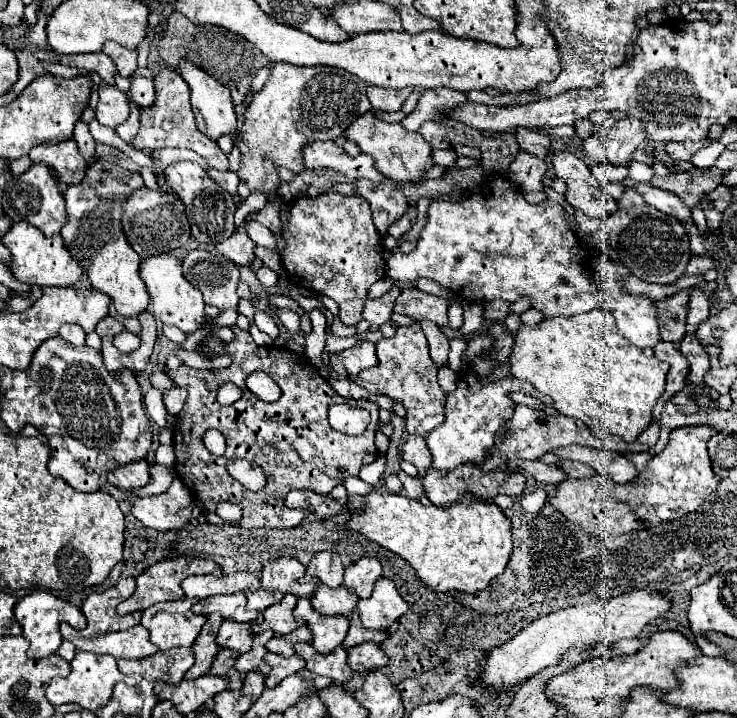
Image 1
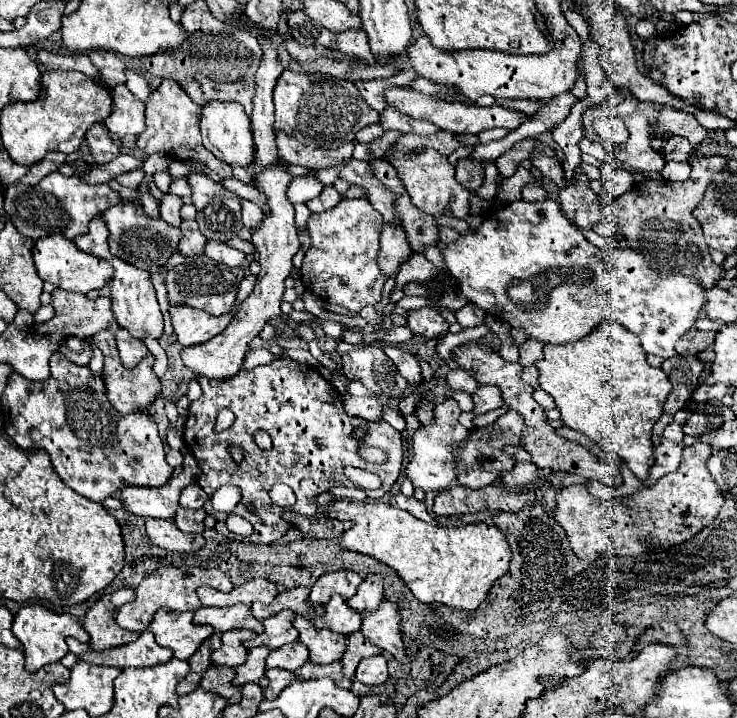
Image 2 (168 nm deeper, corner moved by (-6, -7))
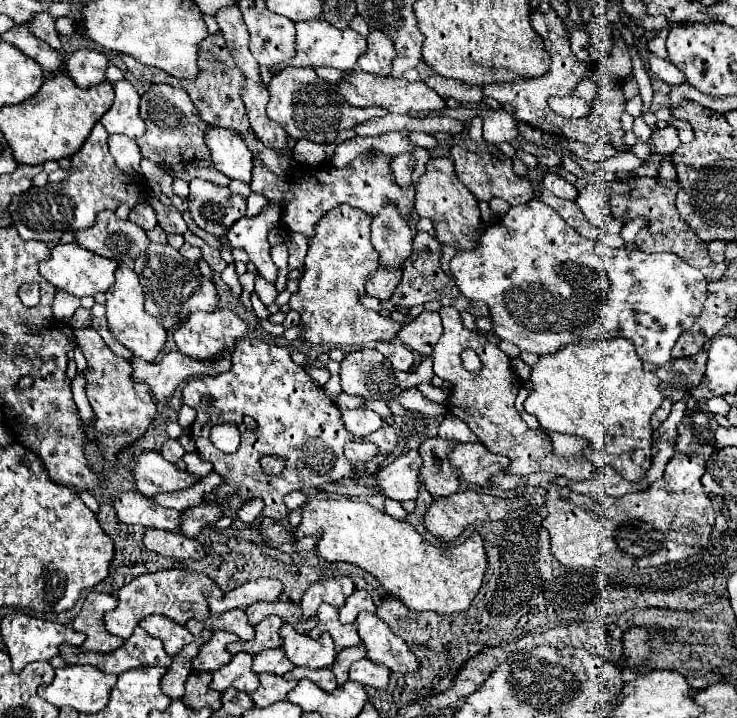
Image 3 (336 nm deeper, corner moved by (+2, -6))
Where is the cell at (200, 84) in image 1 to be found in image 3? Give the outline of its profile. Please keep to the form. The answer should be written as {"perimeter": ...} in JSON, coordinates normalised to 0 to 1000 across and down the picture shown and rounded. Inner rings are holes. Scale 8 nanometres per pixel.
{"perimeter":[[[285,178],[280,201],[288,212],[288,228],[315,251],[339,256],[342,251],[342,212],[334,206],[331,192],[320,181]]]}

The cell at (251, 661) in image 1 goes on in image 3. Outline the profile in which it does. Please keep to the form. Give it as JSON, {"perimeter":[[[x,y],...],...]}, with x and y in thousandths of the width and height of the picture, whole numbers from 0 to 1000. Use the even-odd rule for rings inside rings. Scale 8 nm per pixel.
{"perimeter":[[[320,911],[315,914],[315,919],[296,930],[290,939],[288,939],[288,950],[285,950],[285,958],[293,961],[293,964],[307,964],[307,958],[320,958],[326,964],[334,964],[334,967],[342,967],[347,958],[350,958],[350,942],[342,936],[342,914],[339,911]]]}

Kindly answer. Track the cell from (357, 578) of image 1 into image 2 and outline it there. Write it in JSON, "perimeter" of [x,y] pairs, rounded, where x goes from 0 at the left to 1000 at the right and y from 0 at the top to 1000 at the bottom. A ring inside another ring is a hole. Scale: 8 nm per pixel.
{"perimeter":[[[497,801],[494,809],[486,815],[486,823],[480,831],[472,834],[475,845],[483,848],[483,851],[507,851],[513,848],[518,831],[521,831],[521,823],[518,823],[518,804],[516,801]]]}

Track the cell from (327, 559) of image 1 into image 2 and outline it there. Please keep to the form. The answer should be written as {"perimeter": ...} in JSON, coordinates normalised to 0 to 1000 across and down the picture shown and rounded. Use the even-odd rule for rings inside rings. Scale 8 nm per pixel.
{"perimeter":[[[483,795],[442,798],[442,801],[431,804],[418,834],[423,837],[423,843],[440,843],[453,826],[475,834],[483,826],[483,818],[488,815],[488,809],[491,809],[491,804]]]}

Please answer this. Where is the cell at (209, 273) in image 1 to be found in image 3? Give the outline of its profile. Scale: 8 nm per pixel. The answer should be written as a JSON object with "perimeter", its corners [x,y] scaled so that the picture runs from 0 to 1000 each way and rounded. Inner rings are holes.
{"perimeter":[[[204,337],[198,351],[190,351],[182,362],[182,379],[190,387],[190,398],[195,404],[195,432],[206,437],[225,460],[242,457],[255,437],[274,432],[290,435],[296,432],[296,404],[293,398],[271,382],[266,368],[258,368],[247,359],[242,348],[231,340]]]}

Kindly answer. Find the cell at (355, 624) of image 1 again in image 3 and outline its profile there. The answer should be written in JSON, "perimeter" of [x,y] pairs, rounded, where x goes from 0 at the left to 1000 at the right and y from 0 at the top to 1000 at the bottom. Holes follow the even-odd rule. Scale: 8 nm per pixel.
{"perimeter":[[[488,897],[486,903],[467,903],[456,919],[453,919],[453,928],[450,928],[450,936],[456,942],[456,950],[459,955],[464,955],[469,947],[472,947],[472,933],[475,933],[475,925],[483,922],[483,919],[491,919],[497,916],[497,903],[494,897]]]}

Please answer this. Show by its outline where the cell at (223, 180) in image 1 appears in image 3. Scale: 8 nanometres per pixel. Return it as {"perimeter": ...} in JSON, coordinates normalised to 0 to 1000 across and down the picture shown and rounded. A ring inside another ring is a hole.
{"perimeter":[[[366,284],[345,304],[326,304],[315,312],[312,323],[307,323],[307,331],[315,345],[331,345],[339,357],[339,362],[347,368],[350,379],[364,390],[374,393],[377,387],[377,370],[366,359],[366,340],[361,334],[364,323],[377,312],[380,304],[380,287]]]}

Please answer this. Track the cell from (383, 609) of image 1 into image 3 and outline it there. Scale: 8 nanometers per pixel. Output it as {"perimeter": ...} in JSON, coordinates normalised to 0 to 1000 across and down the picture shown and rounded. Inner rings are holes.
{"perimeter":[[[491,855],[483,864],[486,883],[497,900],[497,914],[510,925],[521,925],[532,936],[551,939],[567,930],[567,919],[559,905],[551,905],[545,889],[537,889],[532,877],[507,855]]]}

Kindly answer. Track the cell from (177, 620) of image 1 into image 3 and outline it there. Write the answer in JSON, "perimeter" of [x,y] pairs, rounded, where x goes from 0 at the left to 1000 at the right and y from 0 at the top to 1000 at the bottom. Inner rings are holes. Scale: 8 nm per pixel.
{"perimeter":[[[201,858],[190,866],[190,872],[209,889],[217,889],[223,894],[223,905],[228,914],[239,914],[252,897],[258,894],[266,894],[266,897],[280,897],[288,886],[288,880],[274,880],[271,886],[263,886],[258,883],[250,872],[244,869],[236,869],[231,861],[225,858]]]}

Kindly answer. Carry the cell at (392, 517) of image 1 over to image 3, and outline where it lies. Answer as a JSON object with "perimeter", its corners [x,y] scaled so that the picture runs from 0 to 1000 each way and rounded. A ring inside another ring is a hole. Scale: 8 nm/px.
{"perimeter":[[[423,694],[410,708],[410,727],[399,738],[399,752],[410,752],[412,747],[434,744],[429,758],[429,772],[448,783],[475,783],[502,797],[529,827],[540,833],[540,827],[570,827],[562,833],[562,847],[586,850],[594,855],[616,855],[627,852],[643,836],[654,802],[659,797],[659,769],[654,760],[654,749],[649,741],[640,744],[627,758],[613,758],[613,774],[608,766],[600,766],[583,755],[578,755],[554,727],[537,724],[497,696],[478,694]]]}

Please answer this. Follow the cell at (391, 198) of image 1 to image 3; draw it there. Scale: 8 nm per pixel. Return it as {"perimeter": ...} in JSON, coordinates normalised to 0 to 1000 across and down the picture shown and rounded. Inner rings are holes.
{"perimeter":[[[516,373],[497,393],[497,409],[505,415],[513,415],[513,418],[529,418],[543,387],[545,387],[545,379],[518,379],[518,373]]]}

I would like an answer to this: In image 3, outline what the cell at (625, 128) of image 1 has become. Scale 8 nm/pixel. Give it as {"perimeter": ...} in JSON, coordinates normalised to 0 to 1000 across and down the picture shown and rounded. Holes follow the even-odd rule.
{"perimeter":[[[798,256],[792,265],[787,265],[782,284],[795,301],[795,306],[811,318],[820,318],[822,304],[828,301],[828,287],[825,287],[825,273],[828,267],[822,265],[822,256]]]}

